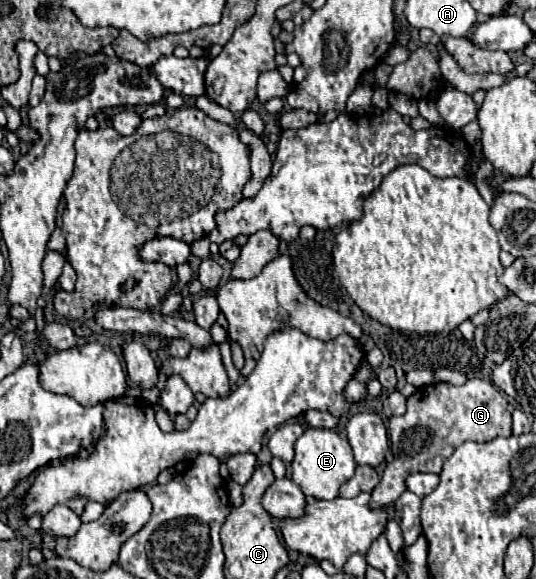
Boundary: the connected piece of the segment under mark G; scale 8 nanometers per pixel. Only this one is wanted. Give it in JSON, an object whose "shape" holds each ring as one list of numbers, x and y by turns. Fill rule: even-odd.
{"shape":[[470,379,462,387,434,383,416,389,416,393,408,397,408,411,400,417,392,417,388,431,394,461,386,465,378,487,372,491,370,507,392,505,406,491,404,481,410,473,440,474,444,461,462,441,486,443,498,435,508,437,512,433,512,417,506,399,488,381]]}

